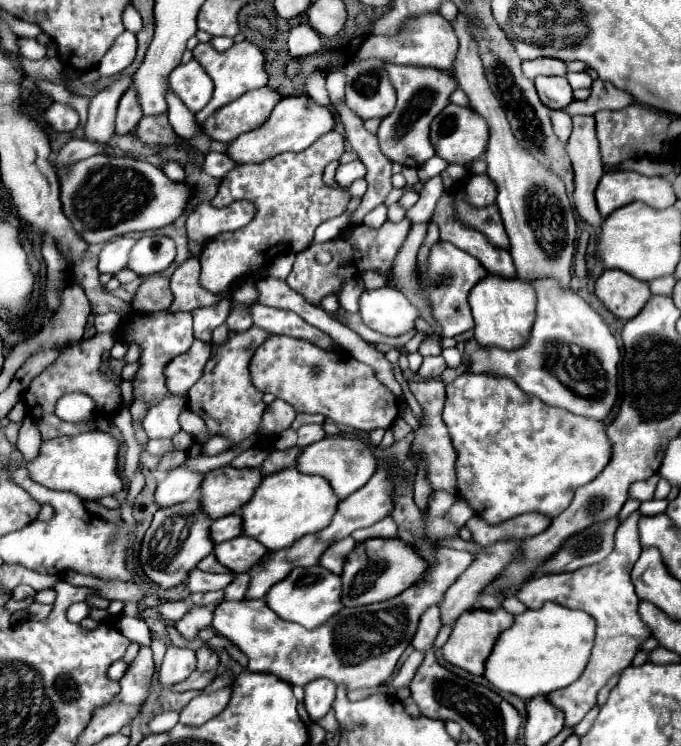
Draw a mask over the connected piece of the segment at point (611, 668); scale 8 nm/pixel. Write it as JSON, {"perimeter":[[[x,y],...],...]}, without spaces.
{"perimeter":[[[634,511],[624,519],[616,531],[616,545],[614,551],[600,563],[582,567],[572,573],[556,573],[556,575],[542,575],[538,579],[528,581],[520,593],[518,599],[526,603],[530,609],[538,609],[546,601],[556,601],[564,607],[582,609],[588,615],[592,615],[598,623],[596,629],[596,641],[592,647],[590,661],[578,681],[572,685],[552,691],[548,699],[560,707],[566,713],[566,727],[574,727],[580,723],[580,719],[596,705],[598,691],[610,681],[610,677],[624,671],[628,665],[632,665],[634,655],[640,651],[640,645],[650,637],[650,629],[644,625],[644,621],[638,615],[638,603],[630,571],[636,563],[636,559],[642,553],[640,547],[640,535],[638,535],[638,519],[640,511]]]}

